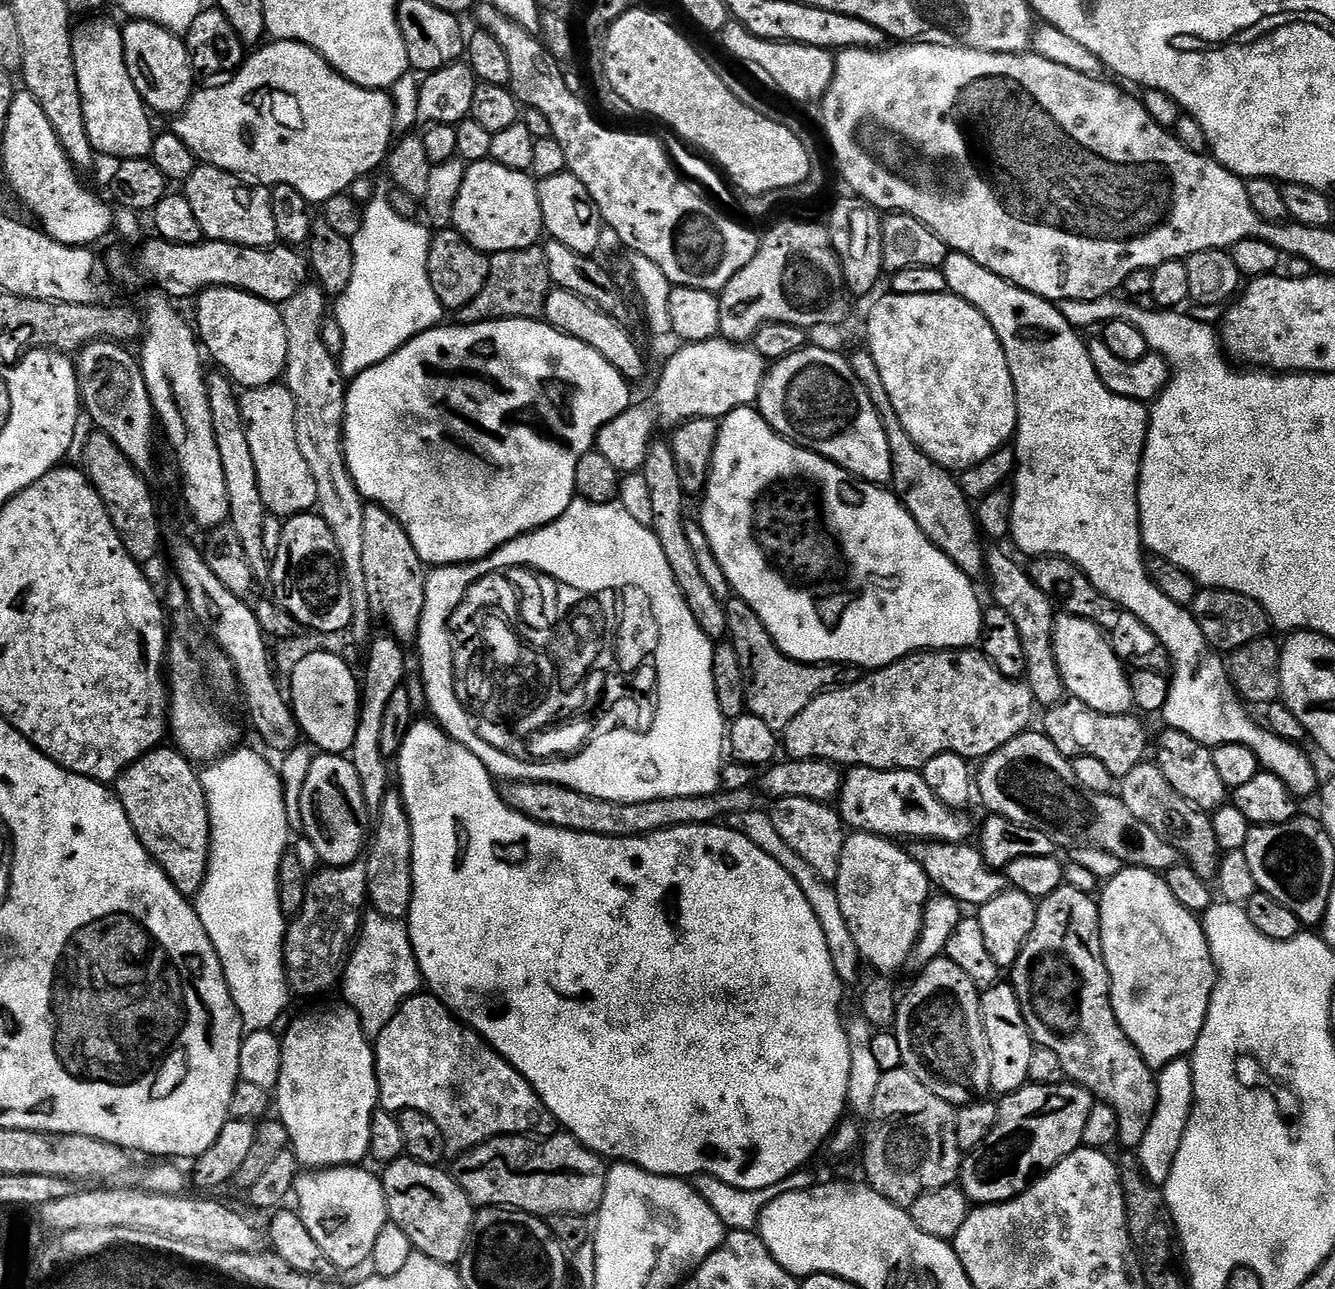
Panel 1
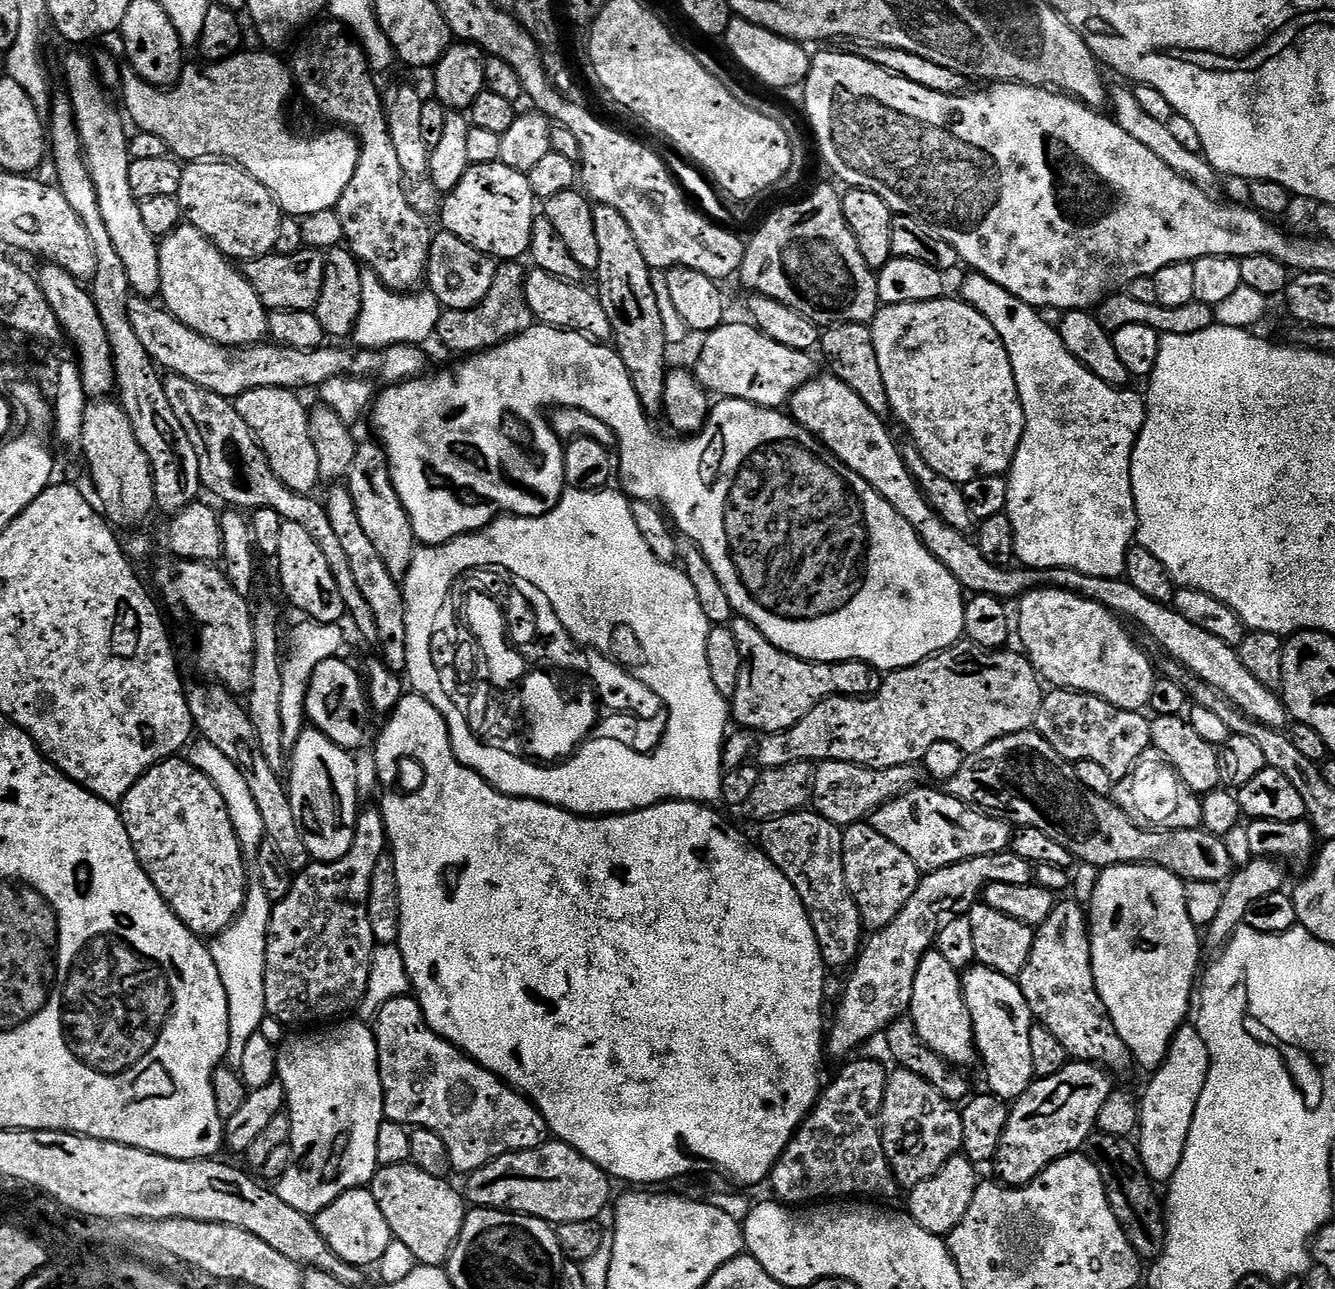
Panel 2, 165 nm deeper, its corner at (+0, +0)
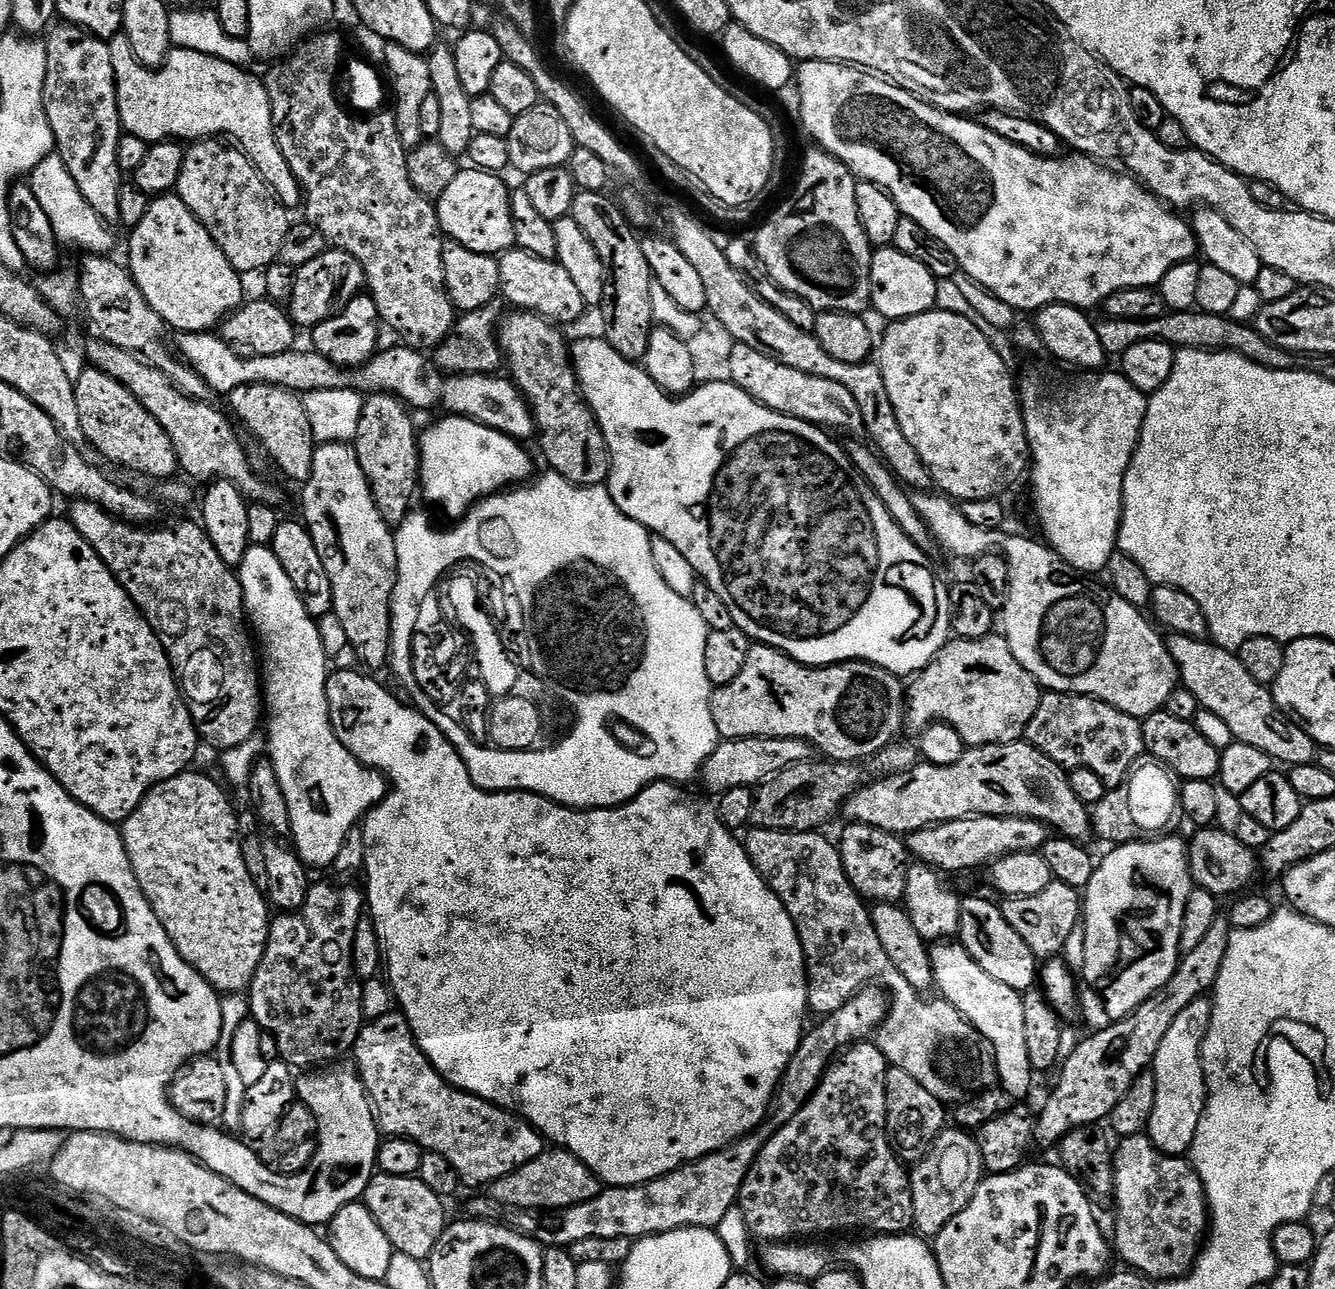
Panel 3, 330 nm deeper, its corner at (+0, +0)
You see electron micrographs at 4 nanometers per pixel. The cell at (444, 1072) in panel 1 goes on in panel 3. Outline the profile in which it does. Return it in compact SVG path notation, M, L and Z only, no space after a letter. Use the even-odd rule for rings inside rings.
M391 1010L384 1017L369 1020L358 1034L354 1047L355 1067L364 1078L368 1097L372 1100L372 1110L376 1113L376 1126L385 1137L410 1139L420 1145L424 1152L437 1152L450 1158L450 1166L458 1170L461 1185L480 1188L492 1185L498 1178L506 1178L514 1170L534 1162L546 1150L545 1137L522 1116L486 1102L469 1092L447 1084L438 1070L426 1058L426 1054L416 1045L414 1034L403 1012Z

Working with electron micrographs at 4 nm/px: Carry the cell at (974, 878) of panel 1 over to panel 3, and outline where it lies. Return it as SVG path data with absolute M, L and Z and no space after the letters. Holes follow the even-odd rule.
M1053 880L1042 894L1014 896L1000 904L1002 914L1014 930L1018 930L1018 938L1030 946L1030 950L1038 958L1056 958L1068 944L1072 935L1077 935L1082 924L1082 896L1077 889L1066 886L1060 880Z

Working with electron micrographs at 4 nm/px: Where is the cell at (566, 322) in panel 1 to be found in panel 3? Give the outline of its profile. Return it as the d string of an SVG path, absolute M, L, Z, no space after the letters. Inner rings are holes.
M517 246L512 251L503 253L499 261L500 296L508 299L513 304L511 306L513 309L532 312L535 316L550 320L557 326L572 324L586 312L586 305L582 302L582 293L578 291L578 285L555 260L538 258Z

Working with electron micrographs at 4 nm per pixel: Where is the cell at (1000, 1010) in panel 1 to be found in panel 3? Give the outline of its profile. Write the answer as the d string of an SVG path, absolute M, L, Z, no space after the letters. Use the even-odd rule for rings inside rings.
M959 942L937 943L931 949L931 954L935 991L940 991L937 993L943 999L949 1000L971 1022L972 1027L979 1030L987 1047L992 1048L996 1055L996 1075L999 1087L1011 1094L1013 1101L1023 1101L1034 1087L1034 1081L1032 1081L1034 1069L1030 1062L1030 1054L1026 1051L1026 1025L1022 1015L1023 995L1015 992L1010 986L1006 986L1006 982L998 982L998 978L990 978L990 974L986 974L986 970L982 970L982 966L974 962L974 958Z

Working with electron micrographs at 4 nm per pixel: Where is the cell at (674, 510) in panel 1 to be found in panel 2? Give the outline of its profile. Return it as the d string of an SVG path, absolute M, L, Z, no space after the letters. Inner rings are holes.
M595 205L594 234L598 237L595 287L602 302L602 310L606 310L606 318L610 318L611 343L630 374L638 402L642 402L649 417L659 417L664 410L666 378L670 369L666 364L668 342L662 330L662 313L658 310L657 298L654 298L653 269L649 268L646 258L642 258L638 242L634 242L634 230L630 230L630 222L626 222L626 218L622 218L614 206Z

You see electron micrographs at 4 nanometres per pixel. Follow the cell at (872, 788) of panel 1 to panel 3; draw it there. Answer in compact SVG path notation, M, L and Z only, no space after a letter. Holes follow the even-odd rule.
M968 816L964 820L955 820L945 824L933 824L930 828L923 828L911 833L906 843L908 851L921 864L928 864L941 873L964 872L967 868L980 868L991 865L1001 856L1013 856L1019 852L1040 852L1044 843L1050 839L1050 829L1040 820L1031 820L1021 816Z

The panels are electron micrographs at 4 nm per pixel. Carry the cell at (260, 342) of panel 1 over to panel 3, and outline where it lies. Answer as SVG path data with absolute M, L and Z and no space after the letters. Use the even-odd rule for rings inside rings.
M179 196L155 197L142 222L135 224L131 232L127 267L146 302L154 306L169 329L177 333L212 332L245 303L241 273L230 266L226 254Z

